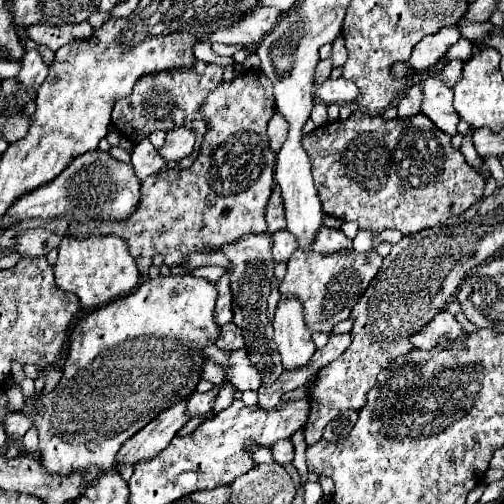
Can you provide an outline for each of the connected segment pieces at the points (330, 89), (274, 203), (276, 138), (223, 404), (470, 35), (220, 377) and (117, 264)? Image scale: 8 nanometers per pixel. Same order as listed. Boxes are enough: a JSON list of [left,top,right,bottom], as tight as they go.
[[316,77,360,103],[266,185,286,235],[268,113,286,153],[214,383,236,413],[458,15,492,43],[202,361,224,383],[54,235,140,309]]

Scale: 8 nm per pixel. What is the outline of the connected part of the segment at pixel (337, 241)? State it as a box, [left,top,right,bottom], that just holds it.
[312,225,352,255]

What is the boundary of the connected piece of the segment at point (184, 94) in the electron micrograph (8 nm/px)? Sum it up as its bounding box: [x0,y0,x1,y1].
[112,61,222,171]

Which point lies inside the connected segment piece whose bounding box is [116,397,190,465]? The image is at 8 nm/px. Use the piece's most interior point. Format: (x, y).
(148, 442)

